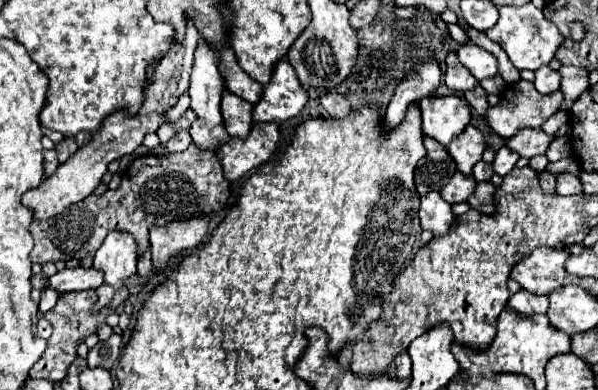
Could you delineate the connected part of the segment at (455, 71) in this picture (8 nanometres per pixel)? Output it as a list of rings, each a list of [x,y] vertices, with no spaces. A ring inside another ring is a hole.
[[[449,54],[445,62],[447,62],[447,74],[445,74],[447,88],[457,90],[457,92],[467,92],[479,84],[477,78],[473,78],[473,74],[469,74],[469,70],[465,66],[461,66],[461,62],[457,60],[455,54]]]

